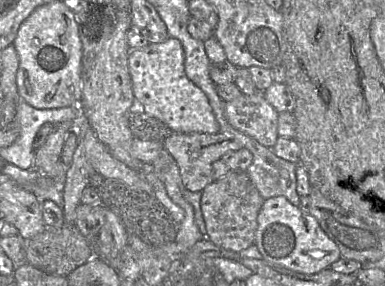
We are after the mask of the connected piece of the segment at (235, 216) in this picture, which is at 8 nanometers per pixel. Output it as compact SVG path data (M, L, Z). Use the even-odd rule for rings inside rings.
M231 171L208 184L201 193L200 206L207 232L207 238L204 239L234 252L240 252L254 244L257 218L265 200L246 172Z

